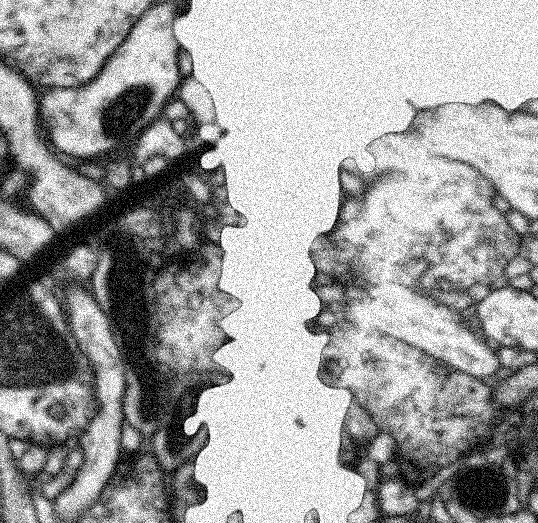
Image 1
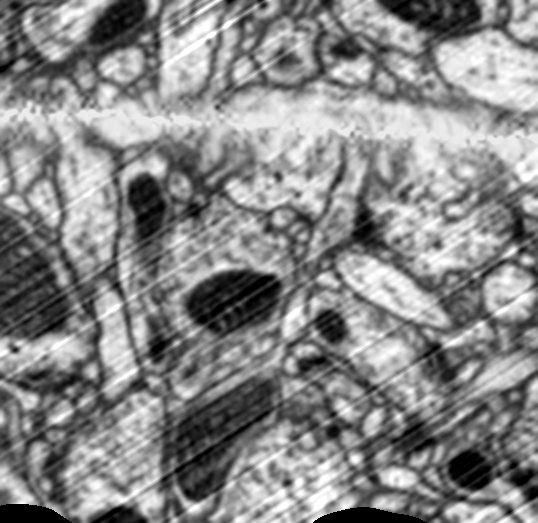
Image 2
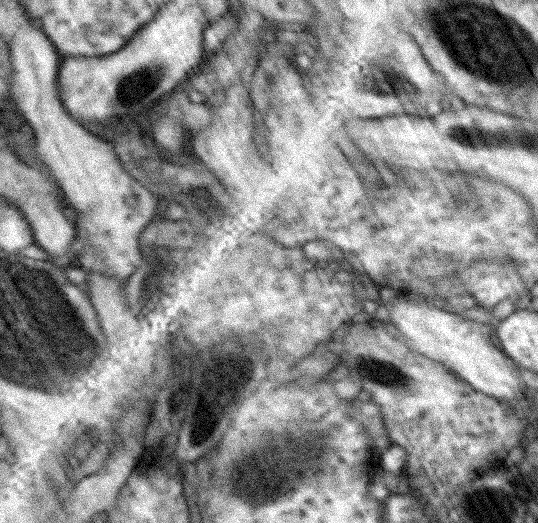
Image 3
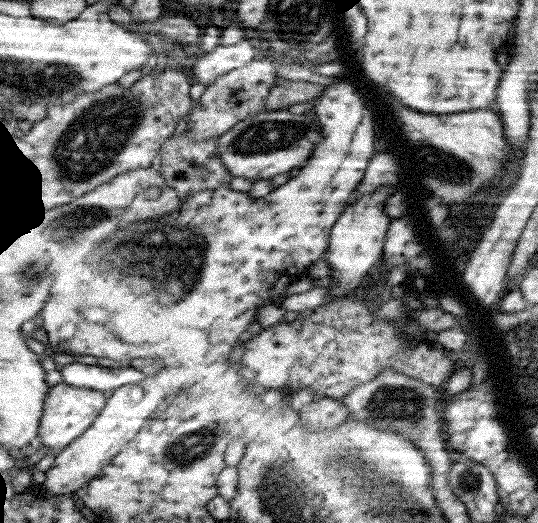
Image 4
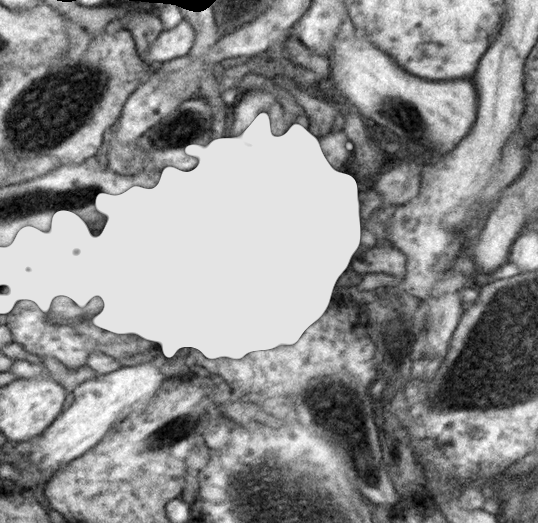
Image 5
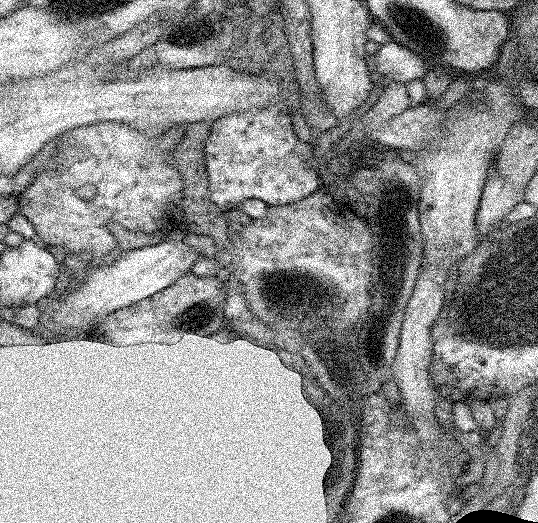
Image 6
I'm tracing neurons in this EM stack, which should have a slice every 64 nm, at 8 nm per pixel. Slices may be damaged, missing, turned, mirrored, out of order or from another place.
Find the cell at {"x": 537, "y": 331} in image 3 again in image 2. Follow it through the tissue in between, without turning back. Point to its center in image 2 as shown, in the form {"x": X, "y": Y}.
{"x": 508, "y": 293}

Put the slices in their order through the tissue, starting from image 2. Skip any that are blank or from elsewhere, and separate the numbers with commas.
2, 6, 1, 3, 5, 4

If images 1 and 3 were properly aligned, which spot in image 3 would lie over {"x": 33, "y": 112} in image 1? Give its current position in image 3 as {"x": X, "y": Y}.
{"x": 52, "y": 75}

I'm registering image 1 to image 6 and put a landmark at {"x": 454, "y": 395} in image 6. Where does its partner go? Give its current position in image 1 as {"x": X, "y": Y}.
{"x": 65, "y": 437}

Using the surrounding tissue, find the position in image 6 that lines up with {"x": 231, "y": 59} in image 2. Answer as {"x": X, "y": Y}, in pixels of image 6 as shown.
{"x": 294, "y": 52}

